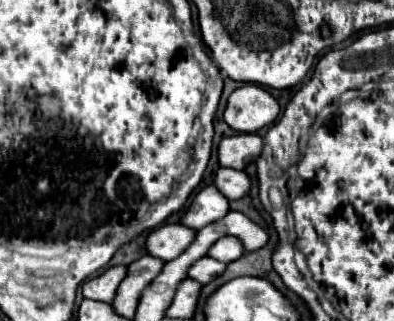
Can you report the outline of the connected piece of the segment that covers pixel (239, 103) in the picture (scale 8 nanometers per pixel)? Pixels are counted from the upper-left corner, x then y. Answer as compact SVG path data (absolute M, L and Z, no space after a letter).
M243 85L235 89L223 111L223 121L239 133L255 133L271 125L279 115L277 101L259 85Z

